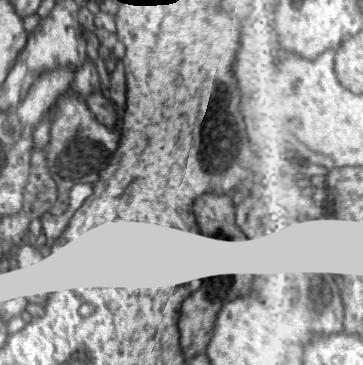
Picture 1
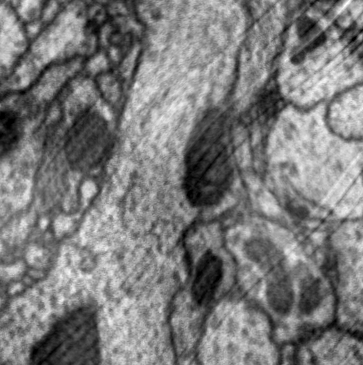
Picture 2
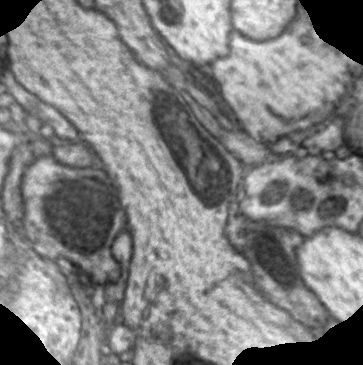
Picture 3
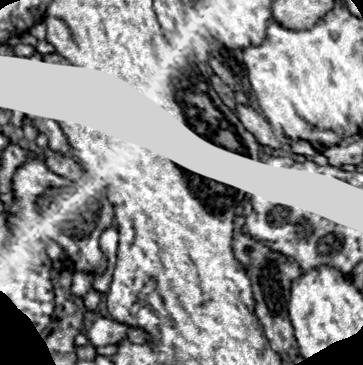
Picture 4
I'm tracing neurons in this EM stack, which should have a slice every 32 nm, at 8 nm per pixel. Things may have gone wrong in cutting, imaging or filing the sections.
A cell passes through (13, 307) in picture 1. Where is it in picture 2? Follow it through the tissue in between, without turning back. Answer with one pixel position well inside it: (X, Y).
(7, 273)

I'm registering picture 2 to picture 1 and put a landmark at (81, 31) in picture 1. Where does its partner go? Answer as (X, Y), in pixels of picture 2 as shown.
(92, 27)

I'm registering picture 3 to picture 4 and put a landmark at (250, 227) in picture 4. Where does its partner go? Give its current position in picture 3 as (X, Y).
(243, 211)

